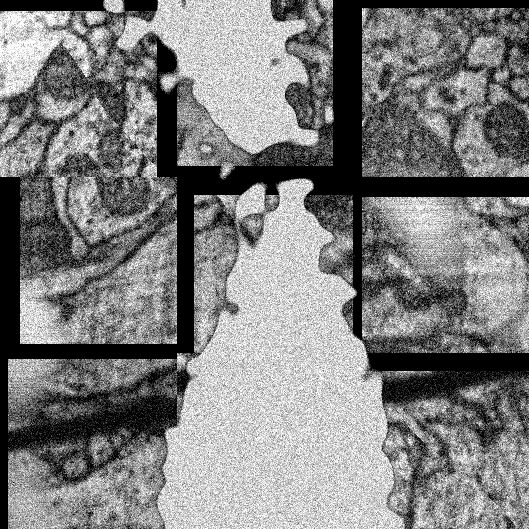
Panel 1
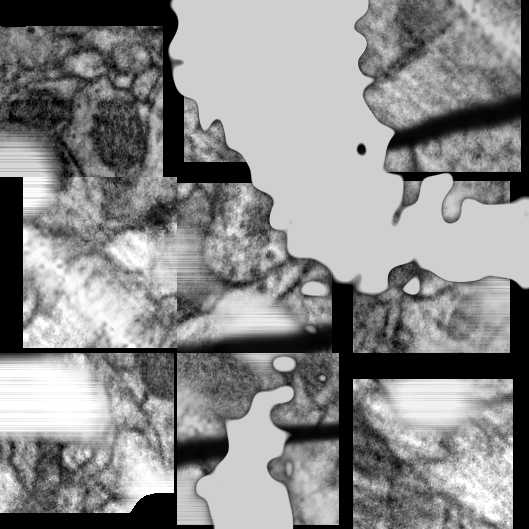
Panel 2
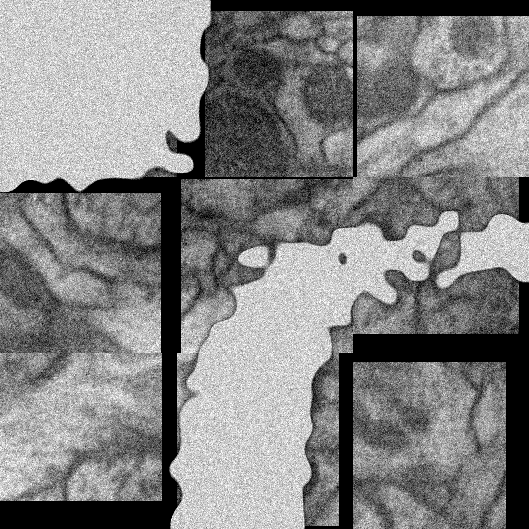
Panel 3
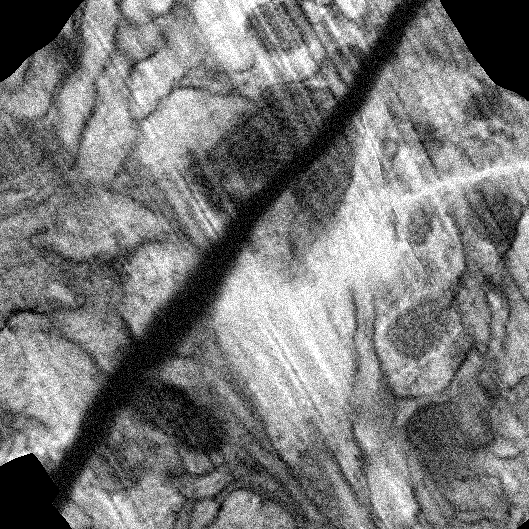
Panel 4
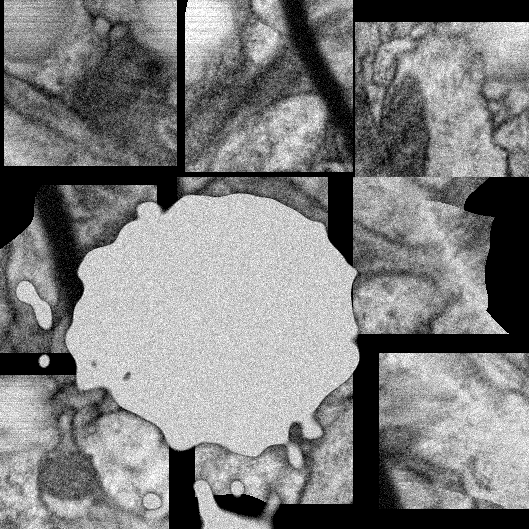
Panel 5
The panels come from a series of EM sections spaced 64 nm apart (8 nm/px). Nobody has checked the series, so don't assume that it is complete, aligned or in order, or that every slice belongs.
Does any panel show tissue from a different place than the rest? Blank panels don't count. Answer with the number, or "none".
none

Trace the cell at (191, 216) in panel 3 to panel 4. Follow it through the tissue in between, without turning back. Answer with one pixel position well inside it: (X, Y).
(453, 163)

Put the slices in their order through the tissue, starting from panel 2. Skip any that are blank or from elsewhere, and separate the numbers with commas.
2, 3, 4, 1, 5

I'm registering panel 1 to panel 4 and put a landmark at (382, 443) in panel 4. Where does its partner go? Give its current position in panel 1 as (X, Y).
(67, 292)

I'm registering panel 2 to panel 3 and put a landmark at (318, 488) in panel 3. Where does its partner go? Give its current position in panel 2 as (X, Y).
(482, 326)

